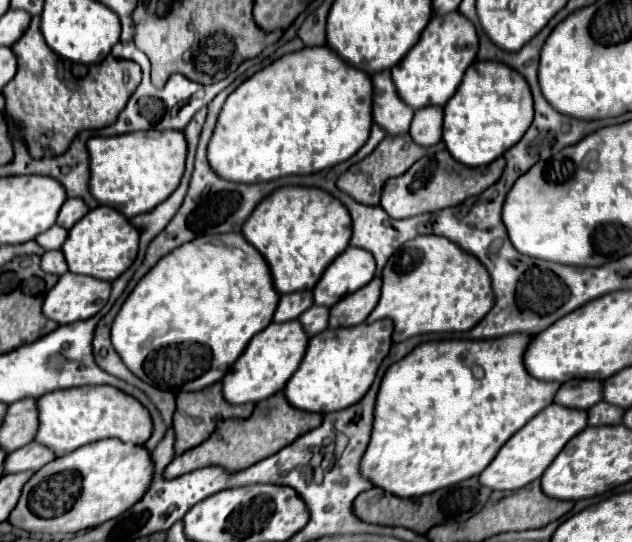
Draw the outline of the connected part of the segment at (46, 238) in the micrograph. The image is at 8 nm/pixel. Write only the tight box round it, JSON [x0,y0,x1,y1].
[36,224,68,250]

